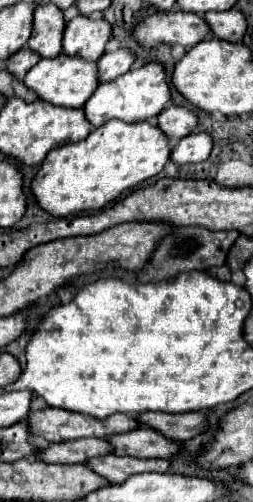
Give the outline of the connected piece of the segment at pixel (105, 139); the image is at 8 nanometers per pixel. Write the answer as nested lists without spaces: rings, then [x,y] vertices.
[[[108,120],[100,128],[94,128],[88,138],[54,148],[46,156],[46,160],[42,162],[40,170],[36,172],[36,176],[32,180],[32,192],[38,200],[38,204],[46,212],[50,212],[52,216],[58,216],[58,218],[78,214],[78,212],[96,212],[96,210],[106,208],[110,202],[114,202],[124,190],[134,188],[136,184],[160,174],[170,158],[170,152],[172,152],[170,140],[168,140],[168,136],[164,136],[164,132],[156,124],[152,124],[148,120],[132,122],[132,124],[128,124],[124,120]]]

